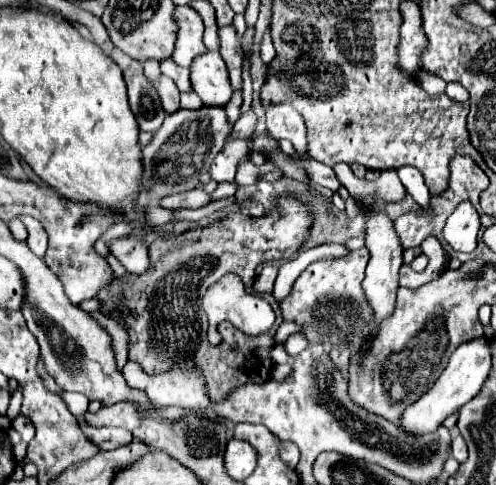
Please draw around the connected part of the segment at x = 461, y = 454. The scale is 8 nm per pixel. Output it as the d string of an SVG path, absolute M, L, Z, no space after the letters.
M456 436L452 440L452 456L458 460L458 462L464 462L468 458L468 450L466 450L466 442L462 436Z

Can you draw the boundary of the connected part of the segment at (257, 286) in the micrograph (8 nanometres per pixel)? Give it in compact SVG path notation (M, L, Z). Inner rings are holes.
M266 264L264 270L258 274L258 278L256 278L256 282L254 282L254 290L256 290L256 292L272 292L276 272L278 272L278 268L274 268L272 264Z

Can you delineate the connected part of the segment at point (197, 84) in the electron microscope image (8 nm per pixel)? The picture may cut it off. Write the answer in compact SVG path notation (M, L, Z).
M204 52L190 66L192 90L208 106L226 106L232 96L228 70L218 52Z

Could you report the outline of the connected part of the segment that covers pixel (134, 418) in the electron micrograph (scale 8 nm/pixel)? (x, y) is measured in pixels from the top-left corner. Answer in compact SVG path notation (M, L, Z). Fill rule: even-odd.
M116 402L112 406L102 406L96 414L86 412L84 416L86 416L88 426L94 426L94 428L120 426L120 428L126 428L132 432L134 428L140 426L142 416L146 416L146 414L140 414L136 404L132 404L132 402Z

